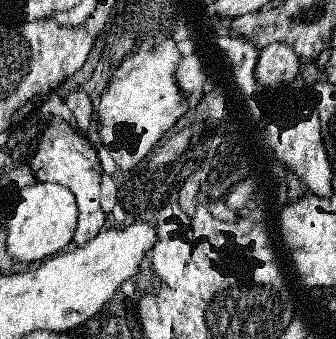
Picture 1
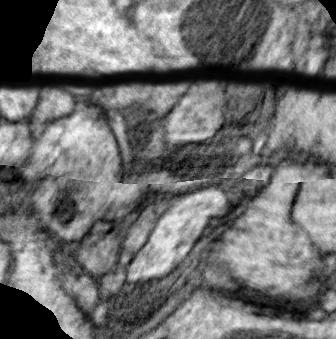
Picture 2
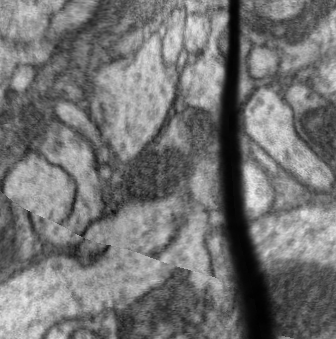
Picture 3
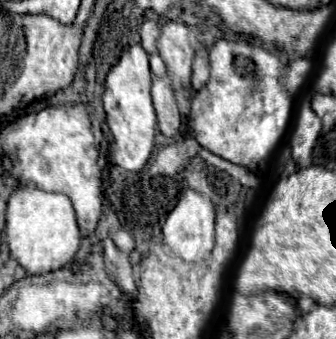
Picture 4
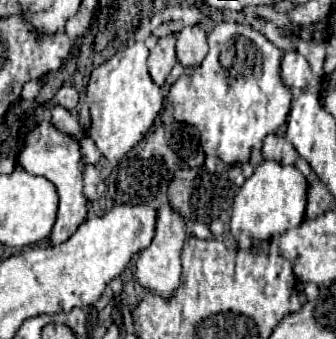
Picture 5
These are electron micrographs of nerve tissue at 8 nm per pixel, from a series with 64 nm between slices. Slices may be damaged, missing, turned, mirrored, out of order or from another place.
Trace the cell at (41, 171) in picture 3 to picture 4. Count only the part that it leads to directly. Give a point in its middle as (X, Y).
(43, 228)

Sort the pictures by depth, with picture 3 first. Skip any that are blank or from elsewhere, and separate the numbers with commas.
3, 5, 1, 2, 4

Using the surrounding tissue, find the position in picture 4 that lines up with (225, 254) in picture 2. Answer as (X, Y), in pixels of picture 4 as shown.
(76, 120)

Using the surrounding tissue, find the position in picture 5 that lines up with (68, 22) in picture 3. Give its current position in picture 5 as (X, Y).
(79, 28)

